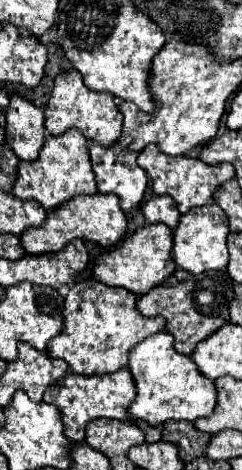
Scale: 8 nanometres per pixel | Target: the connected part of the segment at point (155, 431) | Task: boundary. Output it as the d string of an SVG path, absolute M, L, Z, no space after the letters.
M139 420L137 424L143 424L143 430L147 432L147 434L145 434L145 436L147 436L147 442L157 442L157 440L161 440L163 426L151 426L151 424L147 424L145 420Z

